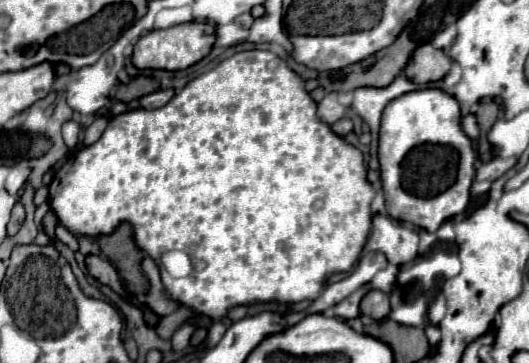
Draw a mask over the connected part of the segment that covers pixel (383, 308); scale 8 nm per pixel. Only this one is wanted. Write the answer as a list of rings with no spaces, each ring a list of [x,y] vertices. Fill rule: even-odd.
[[[370,290],[362,302],[360,302],[360,314],[370,316],[374,320],[384,320],[390,312],[390,302],[388,296],[380,290]]]

